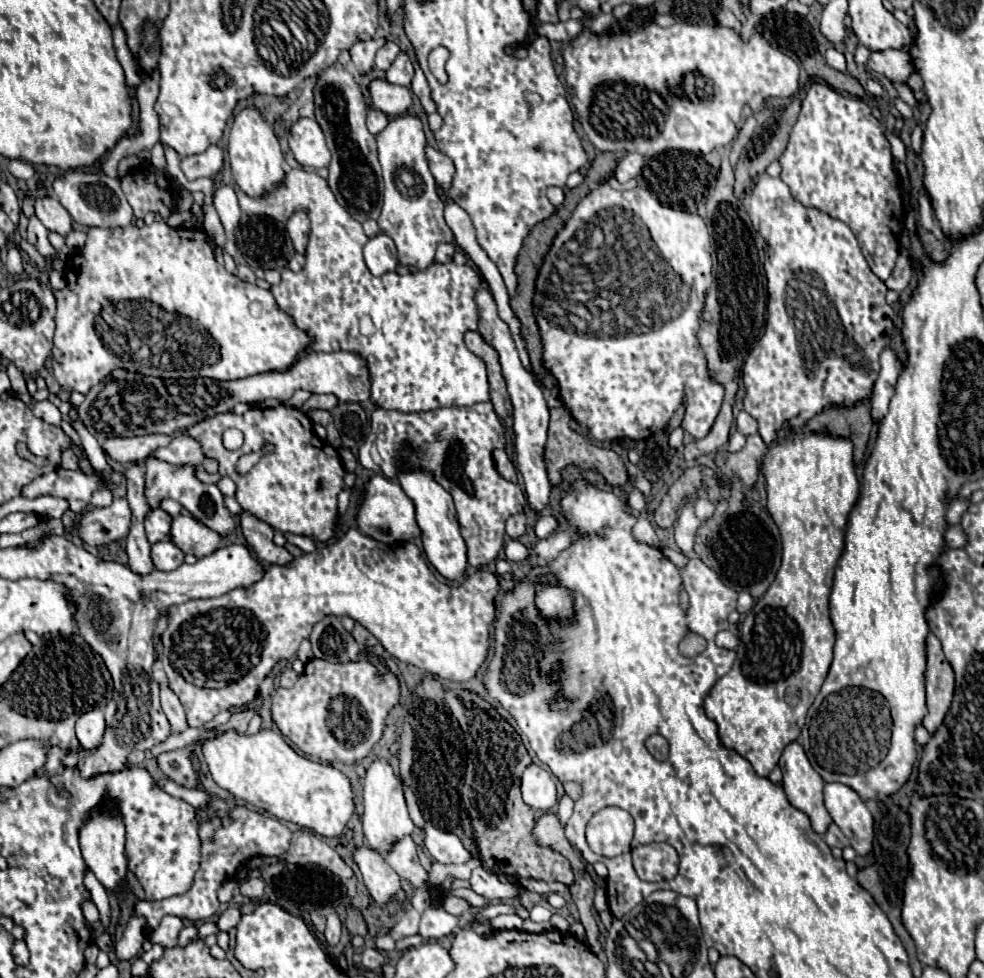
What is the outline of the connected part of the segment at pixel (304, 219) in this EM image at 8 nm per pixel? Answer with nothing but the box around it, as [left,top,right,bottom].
[287,210,309,254]

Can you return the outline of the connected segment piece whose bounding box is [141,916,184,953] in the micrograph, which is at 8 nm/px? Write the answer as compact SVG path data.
M165 916L157 930L144 941L142 953L145 953L153 944L162 947L174 947L178 944L178 935L184 926L184 921L176 916Z

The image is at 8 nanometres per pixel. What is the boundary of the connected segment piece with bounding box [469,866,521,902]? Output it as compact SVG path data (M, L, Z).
M483 866L473 870L469 882L471 882L471 888L477 894L481 894L481 896L485 896L489 900L503 900L503 902L507 902L507 900L519 900L521 898L521 888L517 884L513 884L509 880L501 882L493 872L485 870Z

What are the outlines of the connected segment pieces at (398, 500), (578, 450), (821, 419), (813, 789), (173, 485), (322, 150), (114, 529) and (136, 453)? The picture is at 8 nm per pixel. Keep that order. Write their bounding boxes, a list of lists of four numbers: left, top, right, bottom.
[[357,474,419,544],[545,408,629,486],[805,396,871,464],[779,742,833,836],[145,458,233,536],[289,118,331,168],[79,498,131,546],[103,434,173,462]]

